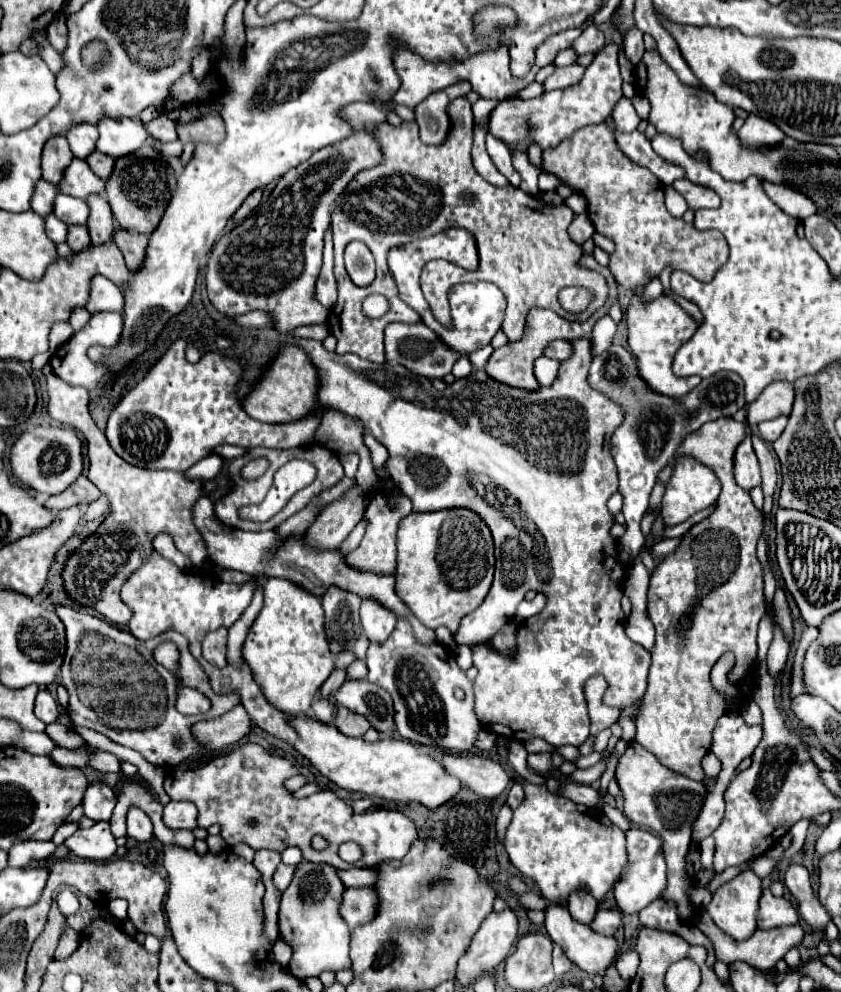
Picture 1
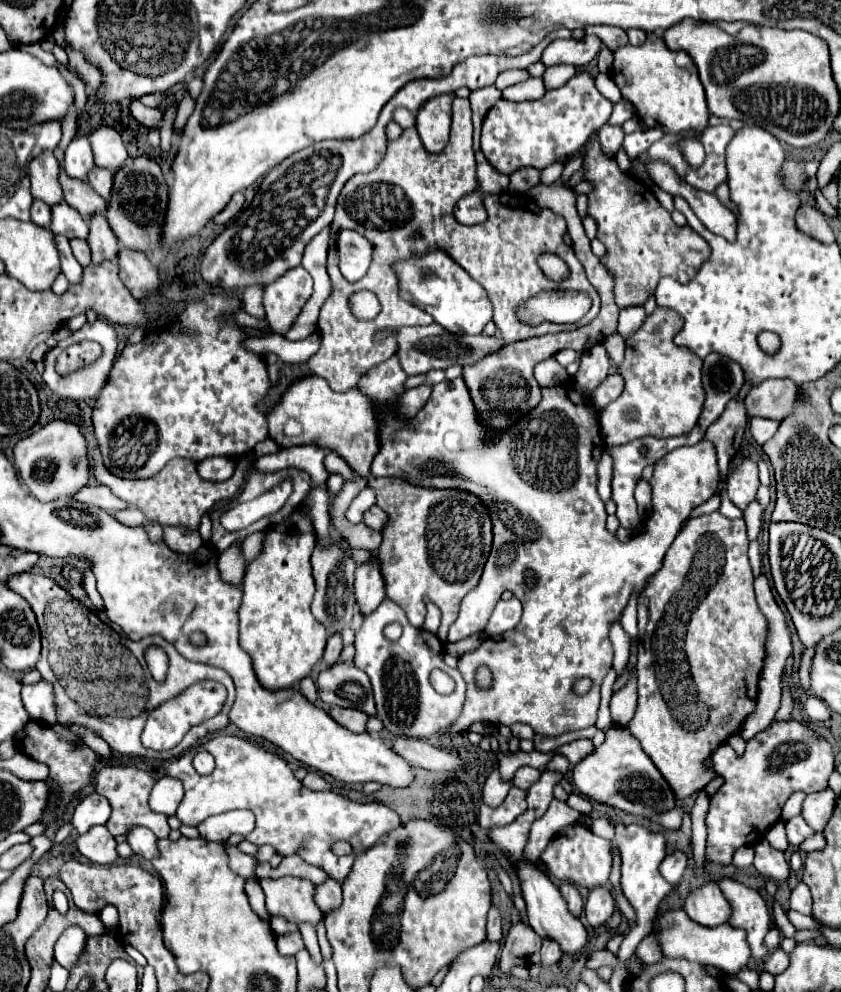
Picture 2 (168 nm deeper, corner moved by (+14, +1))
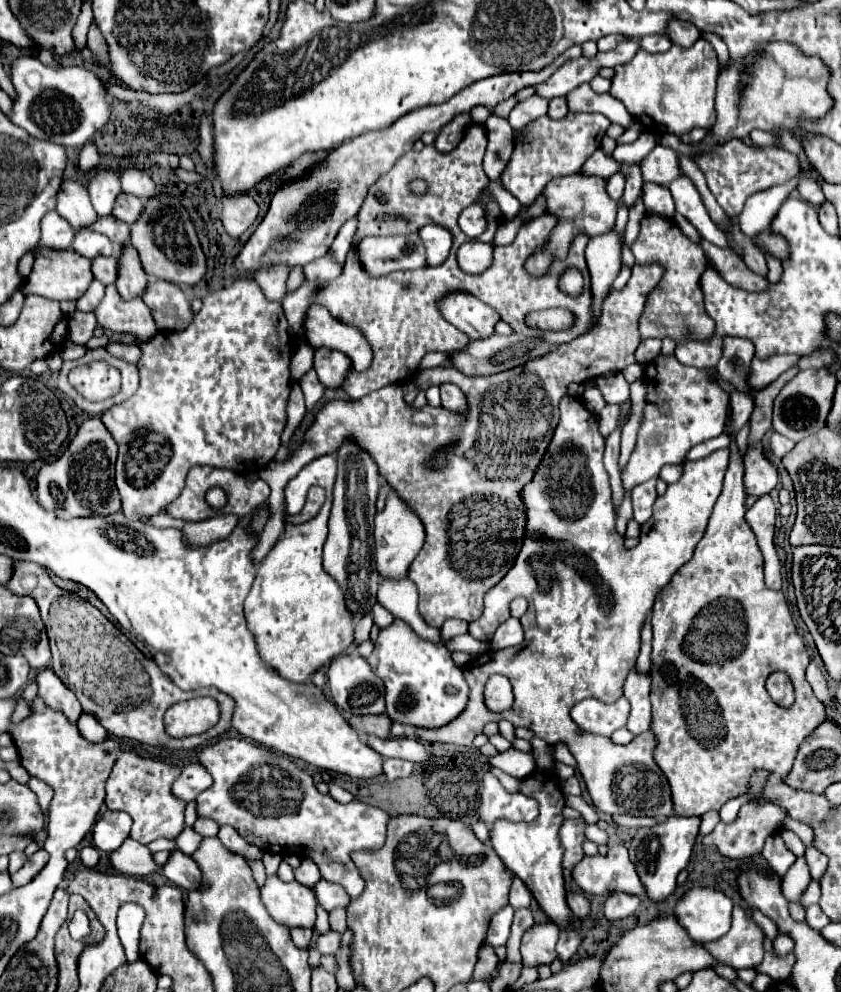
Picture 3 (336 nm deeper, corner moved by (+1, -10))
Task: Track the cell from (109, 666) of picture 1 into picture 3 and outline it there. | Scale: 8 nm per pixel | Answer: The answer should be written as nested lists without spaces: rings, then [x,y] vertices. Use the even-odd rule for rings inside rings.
[[[17,561],[7,587],[15,595],[29,595],[35,599],[51,643],[51,669],[57,673],[63,685],[67,685],[67,689],[77,695],[83,711],[91,713],[107,729],[109,735],[119,739],[133,739],[141,745],[161,747],[167,751],[183,751],[197,749],[199,745],[231,729],[235,701],[227,693],[219,693],[219,689],[213,687],[197,691],[177,689],[177,685],[169,681],[169,675],[161,673],[153,659],[143,657],[143,653],[99,609],[95,609],[79,595],[57,587],[41,565]],[[193,693],[211,693],[217,697],[221,703],[221,719],[203,735],[189,737],[187,741],[173,741],[163,731],[163,715],[175,703],[193,697]]]

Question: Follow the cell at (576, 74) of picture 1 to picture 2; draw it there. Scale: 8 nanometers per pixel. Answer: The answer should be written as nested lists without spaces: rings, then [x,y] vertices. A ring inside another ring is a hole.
[[[530,78],[526,82],[518,82],[510,88],[506,88],[502,92],[502,98],[510,100],[510,102],[524,102],[524,100],[538,100],[544,94],[546,94],[546,90],[544,90],[542,78]]]

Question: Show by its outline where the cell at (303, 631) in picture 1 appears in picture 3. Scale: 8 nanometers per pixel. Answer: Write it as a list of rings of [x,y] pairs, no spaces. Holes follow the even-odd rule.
[[[323,455],[309,465],[305,465],[295,479],[291,479],[285,485],[285,509],[289,515],[297,515],[303,509],[303,501],[307,497],[309,487],[319,485],[327,491],[327,499],[311,521],[298,525],[285,525],[285,533],[279,537],[275,547],[269,551],[269,555],[261,561],[257,567],[257,577],[255,583],[245,599],[245,621],[247,629],[253,633],[257,651],[261,659],[277,669],[277,673],[293,683],[307,683],[309,677],[319,671],[323,665],[327,665],[331,659],[337,655],[343,655],[345,649],[353,643],[353,621],[349,611],[345,609],[345,601],[341,595],[341,589],[333,577],[329,577],[323,567],[321,567],[321,551],[327,539],[327,519],[329,519],[329,509],[333,501],[333,483],[337,475],[337,460],[335,455]]]

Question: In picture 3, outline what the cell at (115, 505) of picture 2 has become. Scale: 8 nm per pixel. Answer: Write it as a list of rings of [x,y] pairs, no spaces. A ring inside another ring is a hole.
[[[159,513],[159,517],[149,519],[149,523],[155,525],[155,527],[177,527],[177,529],[181,529],[181,527],[185,525],[185,521],[181,521],[181,519],[171,519],[171,517],[165,515],[165,513]]]

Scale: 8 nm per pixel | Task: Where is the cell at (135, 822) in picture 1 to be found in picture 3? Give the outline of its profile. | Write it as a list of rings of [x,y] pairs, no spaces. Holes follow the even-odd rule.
[[[179,849],[171,851],[171,855],[169,855],[167,863],[163,865],[161,873],[169,881],[173,881],[177,887],[183,887],[187,891],[197,889],[201,885],[201,871],[199,871],[197,863],[189,855],[181,853]]]

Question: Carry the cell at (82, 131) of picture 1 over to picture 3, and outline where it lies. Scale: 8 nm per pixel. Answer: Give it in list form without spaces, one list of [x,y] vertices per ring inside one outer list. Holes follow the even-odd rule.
[[[95,167],[91,169],[91,179],[87,181],[87,191],[91,195],[91,203],[97,215],[109,215],[115,197],[121,191],[119,177],[115,169],[109,167]]]

